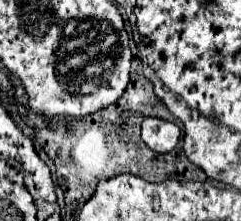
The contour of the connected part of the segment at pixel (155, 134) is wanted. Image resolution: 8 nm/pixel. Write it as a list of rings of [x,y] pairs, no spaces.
[[[147,117],[141,127],[141,137],[151,147],[155,153],[169,153],[175,149],[179,141],[179,127],[175,123],[157,119],[157,117]]]

